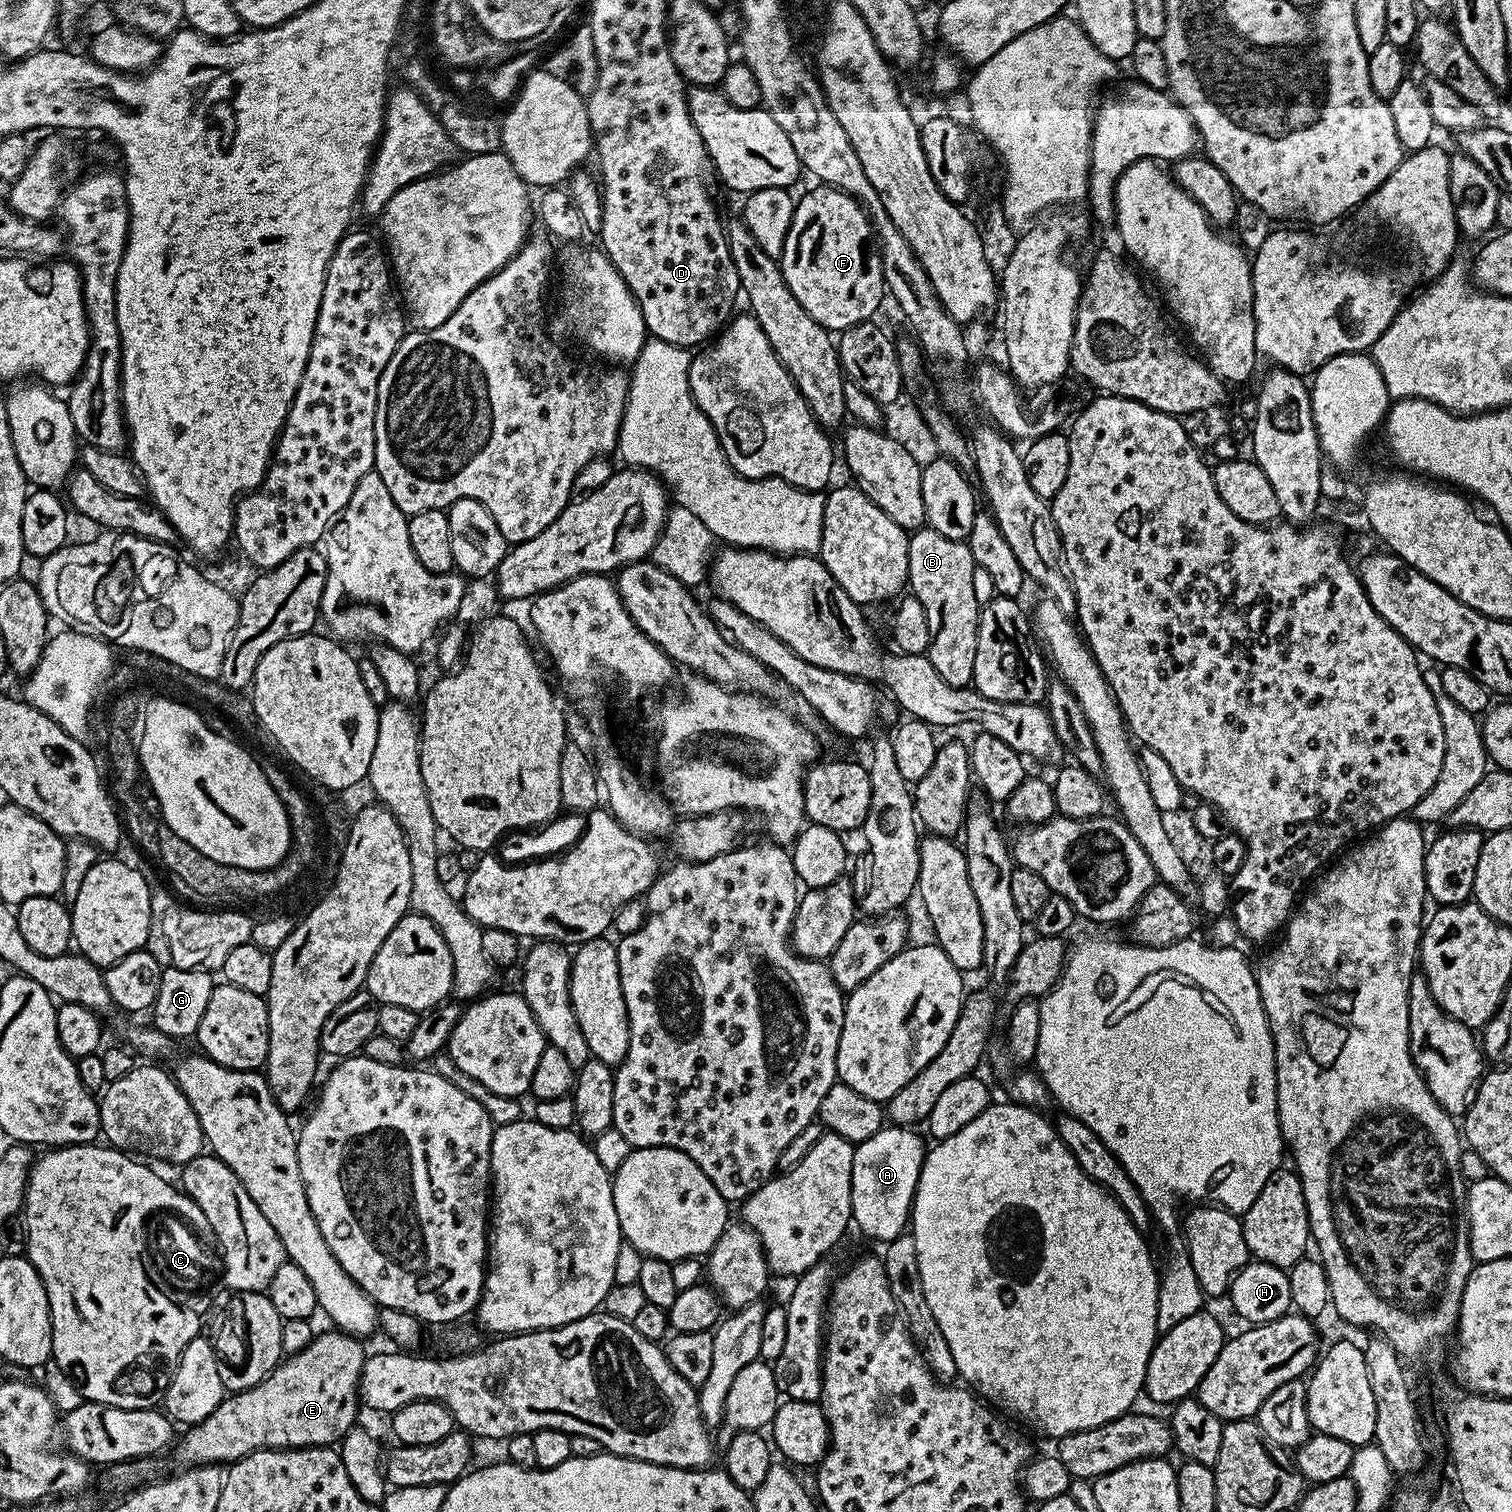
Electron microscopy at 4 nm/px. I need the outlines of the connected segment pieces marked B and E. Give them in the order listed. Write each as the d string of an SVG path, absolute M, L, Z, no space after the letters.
M927 526L909 535L907 587L911 595L922 602L926 622L930 622L932 641L926 655L940 677L955 688L967 688L972 684L982 607L982 600L976 597L976 576L976 559L965 541L946 538L946 534L938 534L938 530Z
M331 1331L313 1335L301 1352L291 1353L277 1364L261 1384L247 1392L231 1393L210 1418L191 1425L184 1440L175 1441L177 1465L228 1466L262 1448L318 1448L344 1439L357 1423L356 1404L366 1351L357 1337Z

